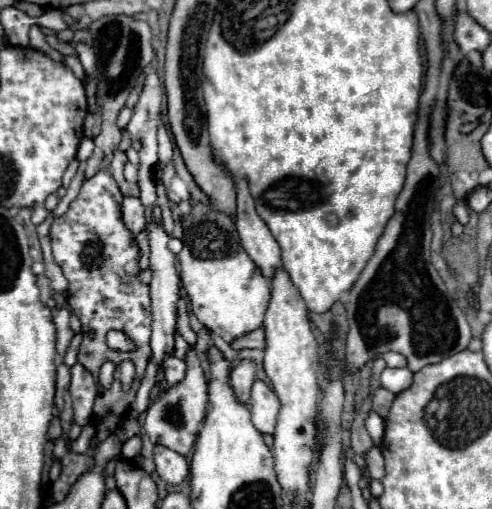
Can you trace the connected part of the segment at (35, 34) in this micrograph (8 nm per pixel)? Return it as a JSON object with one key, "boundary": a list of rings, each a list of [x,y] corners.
{"boundary":[[[32,26],[32,28],[30,28],[30,48],[38,50],[38,52],[44,52],[48,58],[52,58],[52,60],[58,62],[58,64],[66,64],[66,62],[64,62],[64,56],[46,44],[44,34],[42,34],[42,30],[40,30],[38,26]]]}

